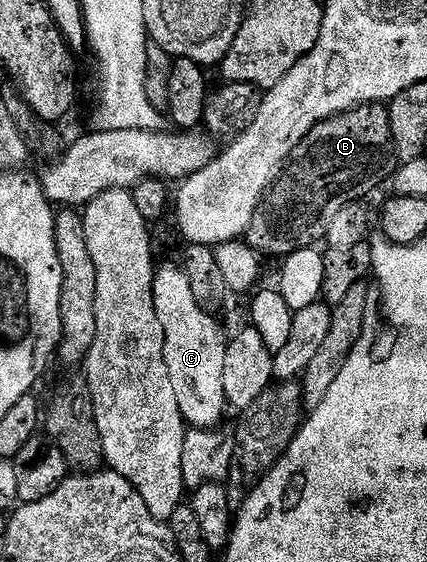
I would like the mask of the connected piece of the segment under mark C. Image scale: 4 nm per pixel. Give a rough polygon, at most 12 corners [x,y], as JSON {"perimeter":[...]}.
{"perimeter":[[177,265],[153,277],[167,377],[190,428],[227,412],[226,336]]}

